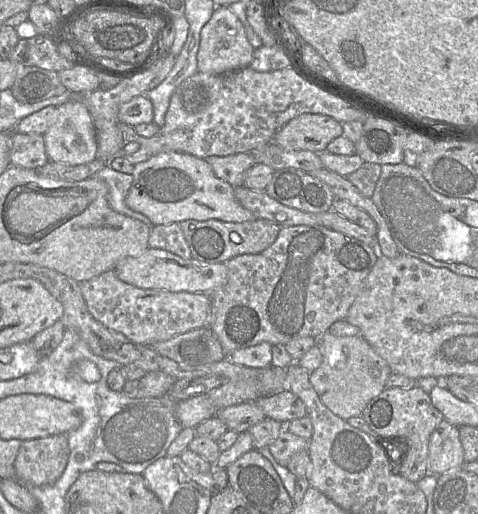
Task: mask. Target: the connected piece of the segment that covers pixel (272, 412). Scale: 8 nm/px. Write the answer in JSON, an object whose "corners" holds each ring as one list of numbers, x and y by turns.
{"corners":[[284,390,270,396,262,396,255,401,248,402,255,402,266,417,285,424,308,415,304,402,290,390]]}

